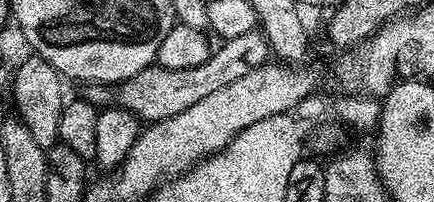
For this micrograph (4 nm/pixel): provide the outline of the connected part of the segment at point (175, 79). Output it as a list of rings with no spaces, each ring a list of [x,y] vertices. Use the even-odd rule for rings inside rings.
[[[258,28],[252,32],[244,32],[244,36],[225,39],[221,45],[219,50],[217,47],[211,53],[207,62],[199,66],[164,68],[155,64],[136,72],[136,76],[132,76],[117,87],[117,105],[133,112],[143,123],[163,122],[172,116],[177,116],[179,112],[192,108],[192,104],[204,100],[210,93],[232,84],[232,80],[248,76],[248,72],[266,65],[272,58],[270,44],[265,34]]]

